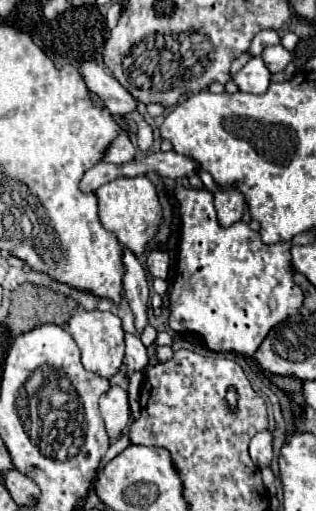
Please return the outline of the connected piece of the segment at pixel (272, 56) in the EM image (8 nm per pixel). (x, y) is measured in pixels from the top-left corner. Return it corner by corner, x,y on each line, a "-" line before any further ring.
280,44
264,48
264,52
262,52
260,58
264,60
264,64
268,66
270,72
282,72
286,68
286,64
292,60
290,52
284,46
280,46

